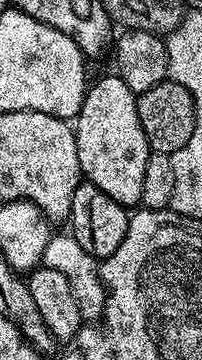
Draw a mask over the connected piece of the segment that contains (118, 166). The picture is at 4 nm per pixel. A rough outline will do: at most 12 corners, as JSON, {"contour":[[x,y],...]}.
{"contour":[[116,73],[75,119],[82,175],[136,207],[151,153],[138,95]]}

